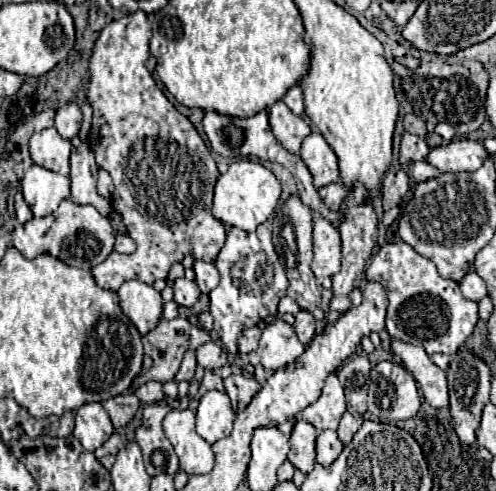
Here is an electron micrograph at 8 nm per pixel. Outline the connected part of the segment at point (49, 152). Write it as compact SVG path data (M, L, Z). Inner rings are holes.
M55 127L43 129L29 139L31 159L37 165L43 165L61 175L69 175L69 153L71 141L63 139Z

